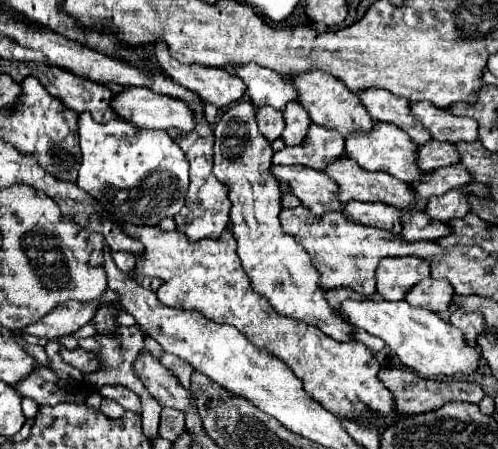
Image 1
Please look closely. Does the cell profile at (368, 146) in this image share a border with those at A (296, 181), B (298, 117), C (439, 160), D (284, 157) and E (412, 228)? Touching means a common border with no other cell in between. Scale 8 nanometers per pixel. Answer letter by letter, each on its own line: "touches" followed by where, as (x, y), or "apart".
A: apart
B: apart
C: touches (417, 161)
D: touches (344, 146)
E: apart

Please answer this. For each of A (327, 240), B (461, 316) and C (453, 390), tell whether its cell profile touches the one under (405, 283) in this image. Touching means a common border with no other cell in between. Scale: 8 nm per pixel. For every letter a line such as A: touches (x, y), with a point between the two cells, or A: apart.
A: touches (374, 275)
B: apart
C: apart

